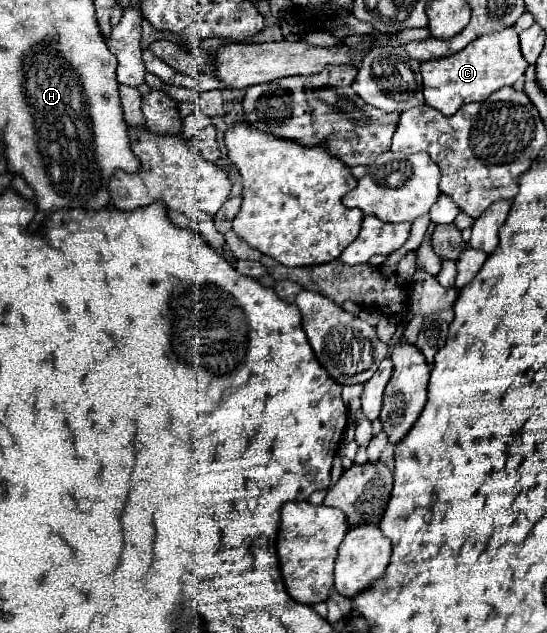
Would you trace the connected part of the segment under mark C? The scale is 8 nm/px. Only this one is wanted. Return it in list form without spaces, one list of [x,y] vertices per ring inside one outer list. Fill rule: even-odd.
[[[515,28],[479,36],[475,42],[467,44],[467,48],[463,48],[461,52],[457,52],[453,56],[431,60],[431,62],[421,62],[425,104],[435,110],[441,110],[441,114],[451,116],[463,104],[481,102],[489,94],[497,92],[499,88],[513,86],[523,76],[527,66],[529,64],[521,54]]]

